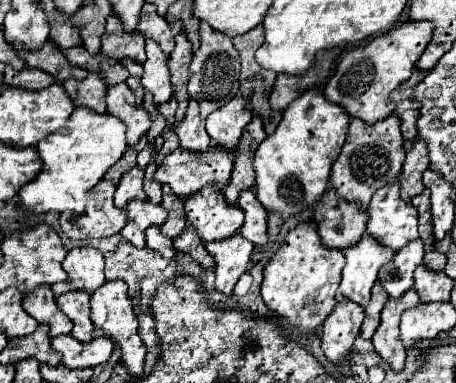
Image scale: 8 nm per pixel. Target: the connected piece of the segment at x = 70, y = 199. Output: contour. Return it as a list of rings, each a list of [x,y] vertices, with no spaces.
[[[77,107],[71,113],[69,133],[53,133],[51,137],[37,143],[37,153],[43,161],[41,173],[21,187],[17,193],[19,209],[33,213],[63,213],[75,211],[81,213],[85,207],[85,195],[91,187],[95,187],[107,169],[121,159],[127,151],[125,143],[125,125],[113,115],[99,115],[87,107]]]

